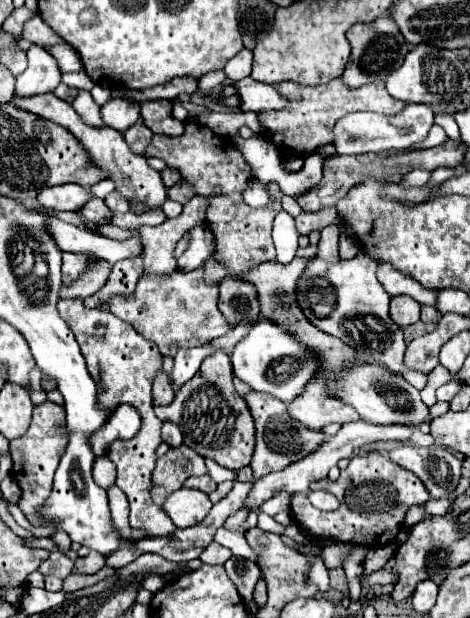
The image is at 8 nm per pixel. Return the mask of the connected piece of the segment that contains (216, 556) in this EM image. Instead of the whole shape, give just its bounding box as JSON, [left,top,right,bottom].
[200,542,232,564]

